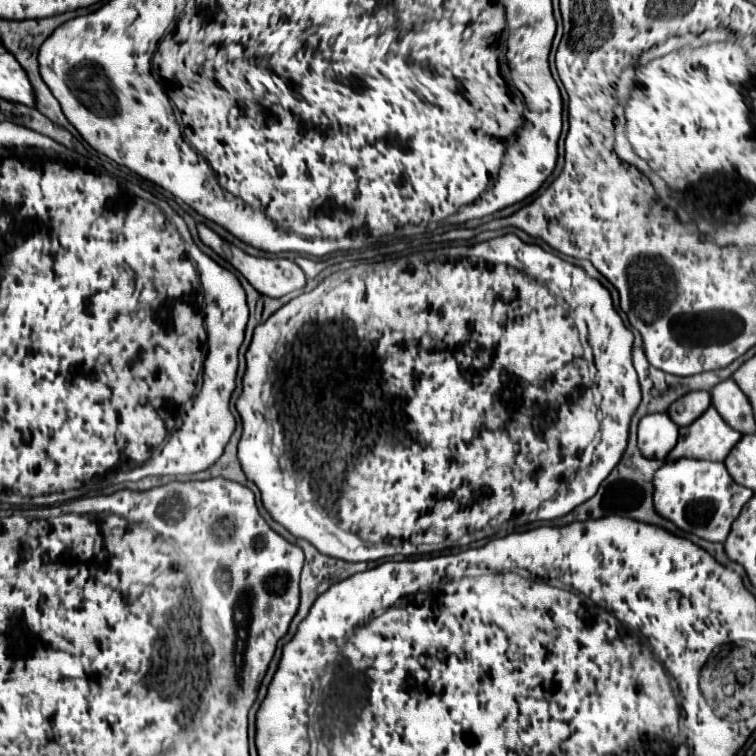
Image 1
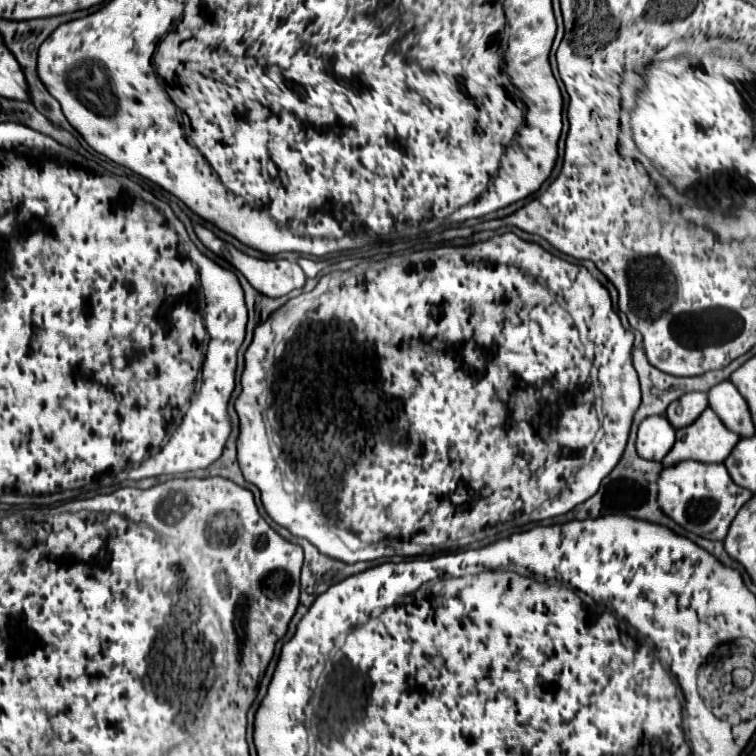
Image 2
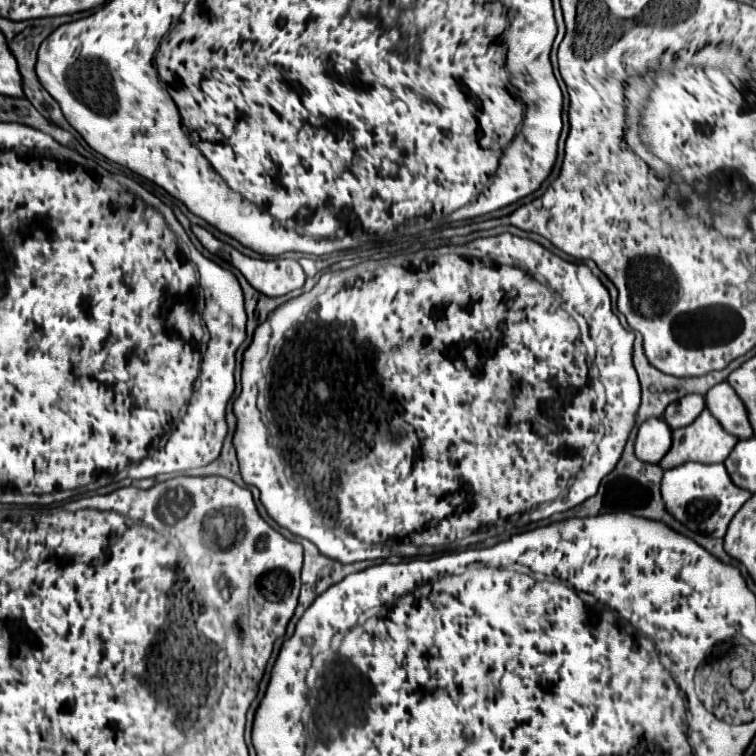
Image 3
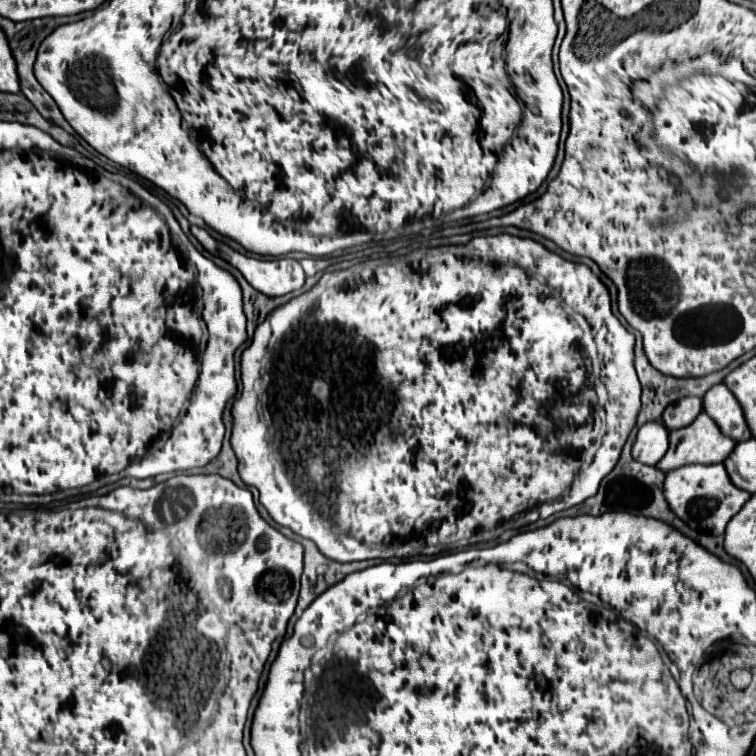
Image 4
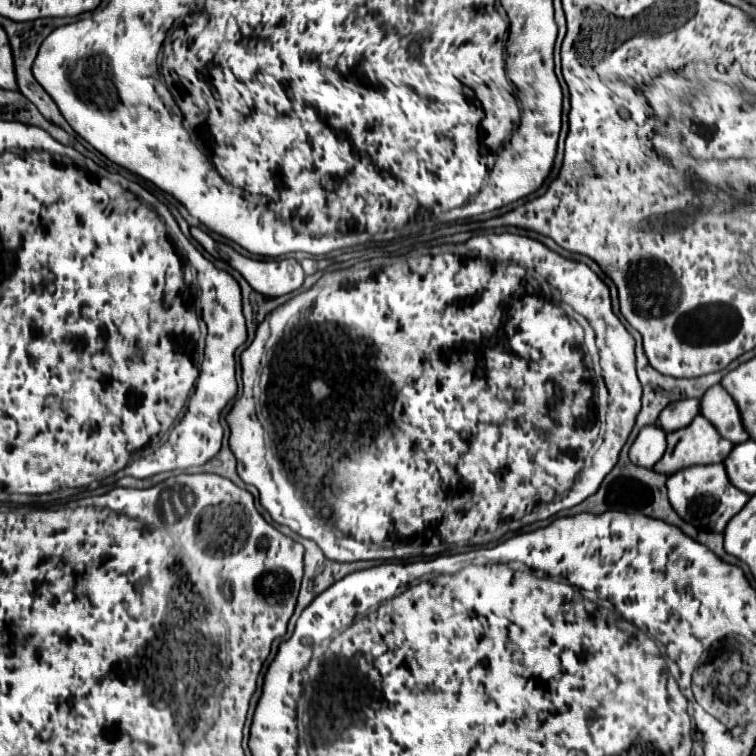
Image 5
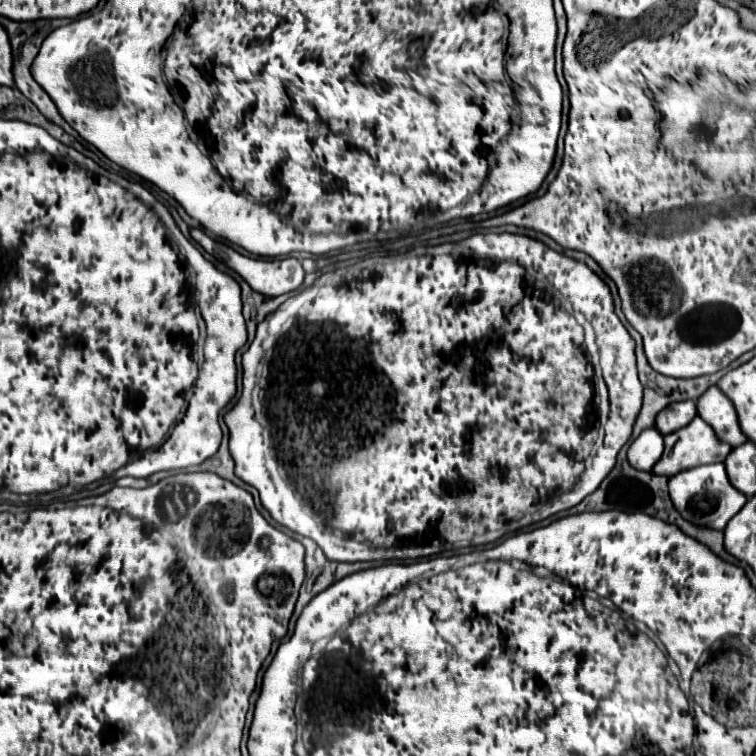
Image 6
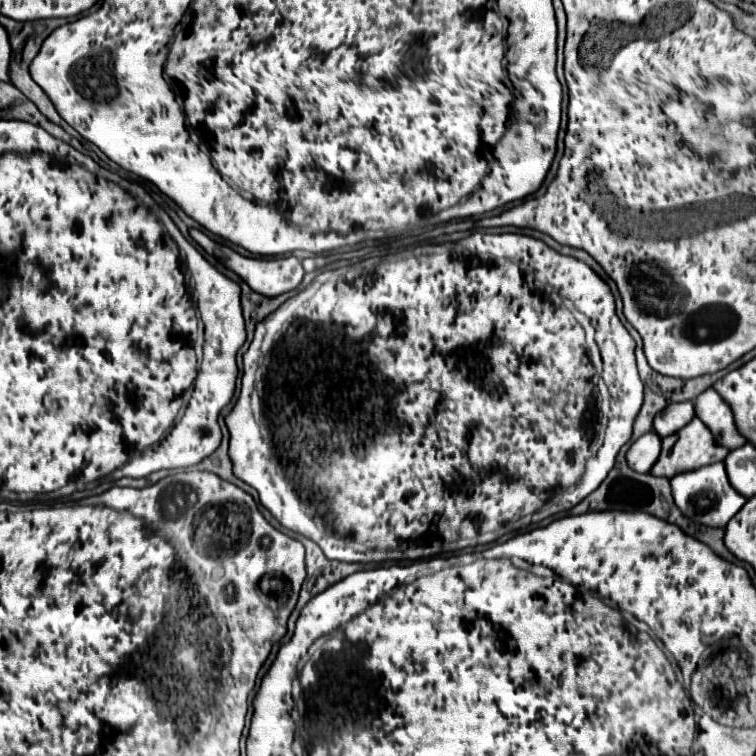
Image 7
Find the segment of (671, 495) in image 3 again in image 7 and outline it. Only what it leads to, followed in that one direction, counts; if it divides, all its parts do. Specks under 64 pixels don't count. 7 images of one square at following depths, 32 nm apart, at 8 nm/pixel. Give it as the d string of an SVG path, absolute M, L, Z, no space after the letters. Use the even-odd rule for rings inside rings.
M716 462L710 466L704 466L700 470L692 470L692 472L684 472L678 474L670 480L672 484L672 496L676 500L676 506L684 512L684 516L688 516L690 520L704 524L704 526L714 526L714 528L724 528L728 524L728 520L744 506L746 498L740 496L728 482L726 470L724 470L724 462Z

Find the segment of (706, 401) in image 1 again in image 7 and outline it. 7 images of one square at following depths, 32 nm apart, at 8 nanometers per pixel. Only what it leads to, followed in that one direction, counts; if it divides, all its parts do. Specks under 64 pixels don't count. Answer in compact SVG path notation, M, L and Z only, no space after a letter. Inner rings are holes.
M692 402L668 404L668 408L664 408L664 412L660 412L660 414L654 418L652 430L654 430L660 438L666 438L666 436L678 432L680 428L684 428L692 418L694 418L694 404L692 404Z

